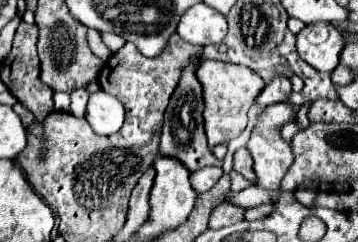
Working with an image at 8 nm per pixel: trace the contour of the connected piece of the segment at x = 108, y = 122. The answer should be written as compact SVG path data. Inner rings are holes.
M99 89L89 97L85 119L97 135L113 135L123 125L125 109L117 97Z

